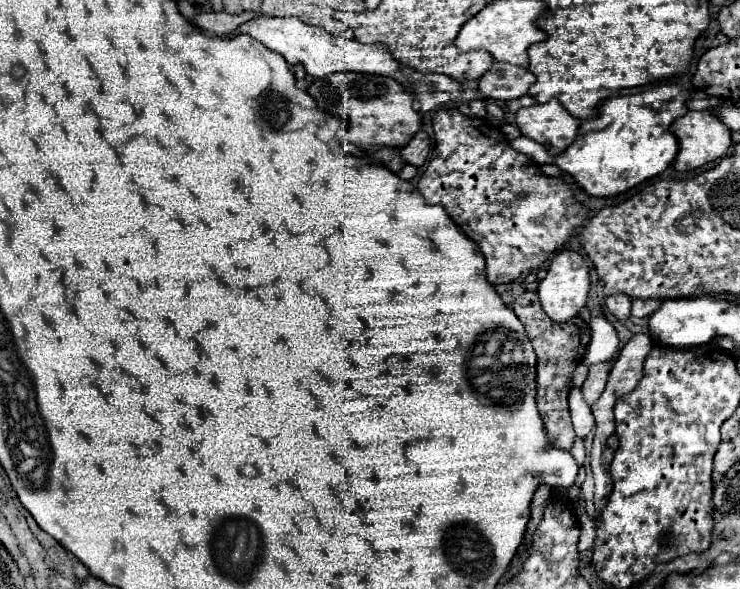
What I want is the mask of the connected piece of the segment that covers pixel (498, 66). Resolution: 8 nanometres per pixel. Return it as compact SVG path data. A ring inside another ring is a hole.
M493 62L493 66L479 78L479 90L487 98L513 100L525 96L535 76L523 66L511 66L505 62Z

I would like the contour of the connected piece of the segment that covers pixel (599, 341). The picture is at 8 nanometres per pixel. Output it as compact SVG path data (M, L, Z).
M603 316L591 318L589 328L591 328L591 340L583 356L583 364L591 368L595 364L611 362L619 350L619 338L615 328Z

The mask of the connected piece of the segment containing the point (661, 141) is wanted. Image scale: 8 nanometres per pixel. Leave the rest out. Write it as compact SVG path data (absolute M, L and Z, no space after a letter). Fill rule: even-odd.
M661 82L649 92L607 98L597 106L597 116L579 126L577 140L559 156L555 166L567 170L591 196L615 196L643 180L661 174L677 156L679 144L671 132L675 118L683 116L691 92L679 84Z

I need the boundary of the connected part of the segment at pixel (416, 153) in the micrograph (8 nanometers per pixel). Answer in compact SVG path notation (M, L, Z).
M419 130L419 132L411 138L411 142L409 142L405 148L401 148L403 160L409 162L409 164L413 164L413 166L417 166L417 168L423 166L427 154L429 154L429 136L427 136L427 132L423 132L423 130Z

